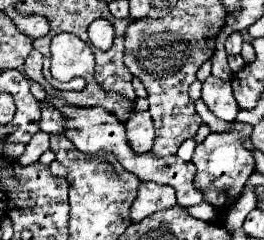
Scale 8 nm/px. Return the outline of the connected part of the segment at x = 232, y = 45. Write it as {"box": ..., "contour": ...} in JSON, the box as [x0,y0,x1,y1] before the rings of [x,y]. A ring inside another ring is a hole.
{"box":[225,32,243,54],"contour":[[[241,32],[229,34],[229,38],[225,40],[225,50],[227,50],[227,54],[239,54],[239,52],[241,52],[241,42],[243,42]]]}

